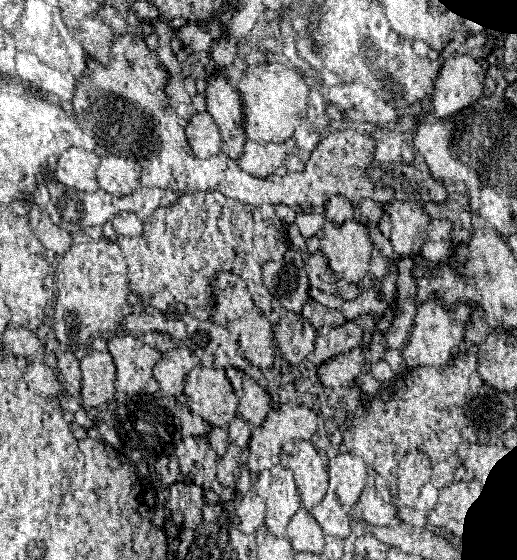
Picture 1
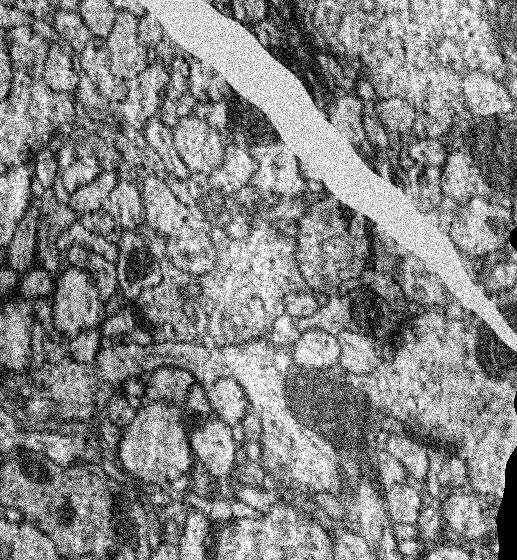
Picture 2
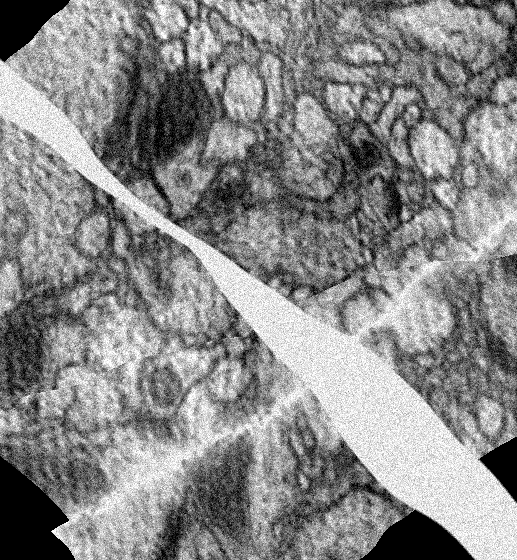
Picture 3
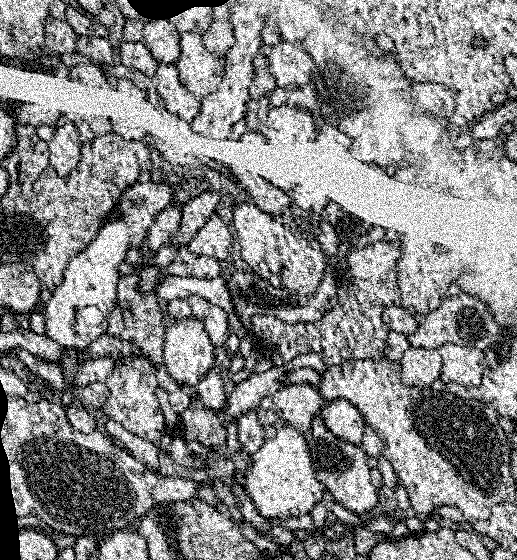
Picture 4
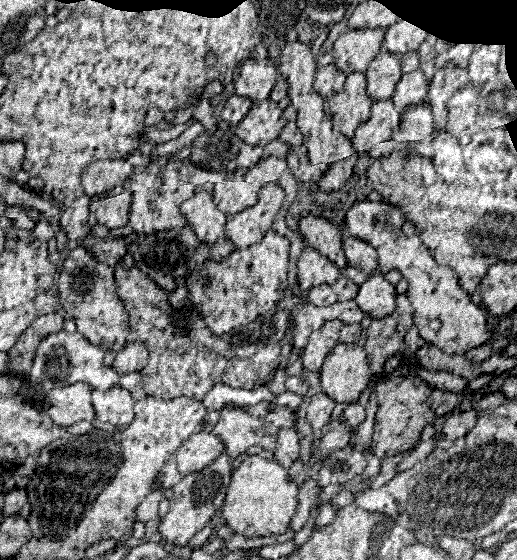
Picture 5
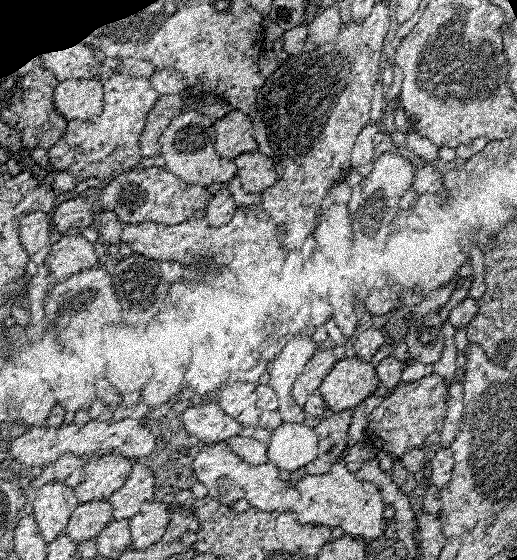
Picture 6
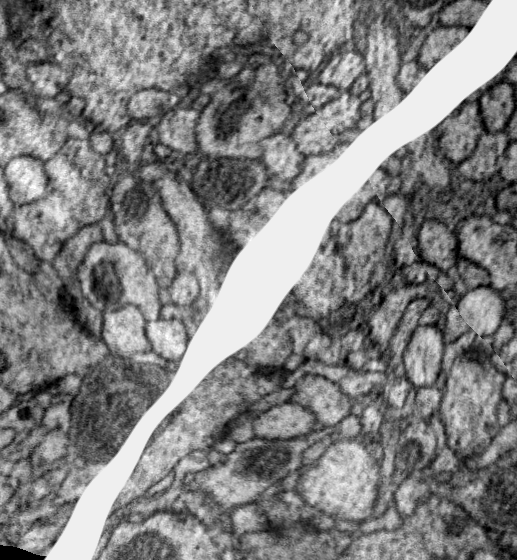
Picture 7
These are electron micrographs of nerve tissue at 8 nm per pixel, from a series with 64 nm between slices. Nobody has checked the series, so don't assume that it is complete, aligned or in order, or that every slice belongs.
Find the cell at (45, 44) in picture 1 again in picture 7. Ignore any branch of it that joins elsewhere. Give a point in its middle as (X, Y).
(56, 416)

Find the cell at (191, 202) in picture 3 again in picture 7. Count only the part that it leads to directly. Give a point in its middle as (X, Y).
(230, 126)

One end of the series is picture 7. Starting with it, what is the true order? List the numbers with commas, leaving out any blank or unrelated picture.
7, 6, 5, 4, 3, 2, 1

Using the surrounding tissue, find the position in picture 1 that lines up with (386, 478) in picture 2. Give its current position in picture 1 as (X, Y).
(57, 46)

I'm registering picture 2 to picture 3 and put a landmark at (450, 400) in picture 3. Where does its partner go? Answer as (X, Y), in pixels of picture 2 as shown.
(188, 527)

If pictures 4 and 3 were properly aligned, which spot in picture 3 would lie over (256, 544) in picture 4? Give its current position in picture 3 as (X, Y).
(488, 330)

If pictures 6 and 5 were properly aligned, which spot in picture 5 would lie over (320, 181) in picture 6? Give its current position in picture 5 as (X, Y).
(152, 461)

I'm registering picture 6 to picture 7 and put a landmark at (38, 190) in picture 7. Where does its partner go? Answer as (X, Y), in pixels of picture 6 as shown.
(92, 109)

